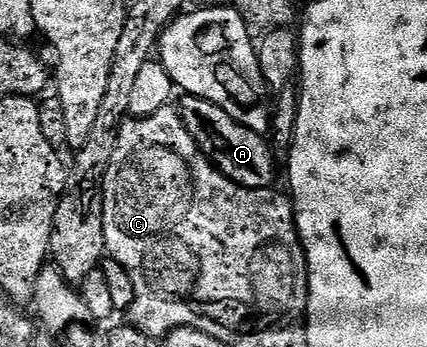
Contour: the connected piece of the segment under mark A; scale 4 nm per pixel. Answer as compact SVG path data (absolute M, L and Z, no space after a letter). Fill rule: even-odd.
M190 94L186 101L186 125L190 136L194 136L198 148L229 180L248 190L267 190L275 183L272 181L276 178L278 158L265 135L246 128L238 120L234 120L230 112L218 108L218 104L210 100Z

